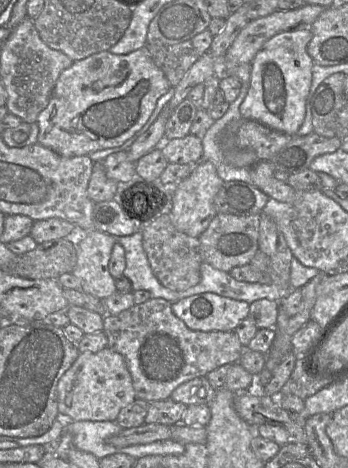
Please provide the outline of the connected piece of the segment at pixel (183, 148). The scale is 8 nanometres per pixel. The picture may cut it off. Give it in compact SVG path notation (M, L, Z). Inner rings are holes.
M192 134L165 140L158 148L166 160L173 164L194 166L203 159L202 139Z

